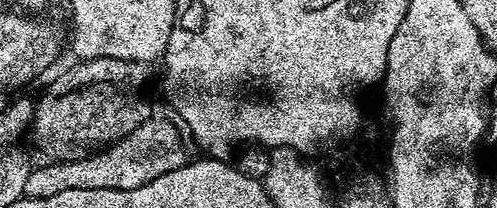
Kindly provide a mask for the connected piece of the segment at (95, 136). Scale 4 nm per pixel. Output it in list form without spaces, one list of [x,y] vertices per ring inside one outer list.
[[[88,58],[75,61],[73,64],[75,66],[71,70],[66,70],[59,78],[52,79],[50,87],[42,95],[37,95],[34,120],[30,123],[29,129],[32,138],[34,134],[35,144],[47,154],[45,157],[59,162],[67,162],[69,158],[82,158],[88,153],[128,136],[128,132],[132,132],[152,114],[149,104],[134,95],[146,82],[147,63],[111,58]]]

